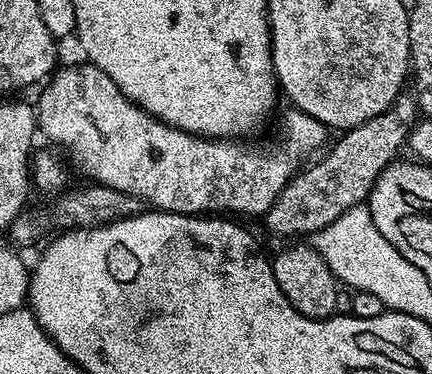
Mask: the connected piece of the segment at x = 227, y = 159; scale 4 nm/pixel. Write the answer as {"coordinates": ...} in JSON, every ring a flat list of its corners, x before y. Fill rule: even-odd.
{"coordinates":[[82,63,76,68,60,67,46,81,47,89,40,94,37,103,38,131,42,135,44,132,56,144,56,149,68,148,72,162,88,176,88,181,141,198,152,209,161,212,176,212,182,216,234,214,236,217,266,217,281,190,300,171,301,165,310,161,323,143,328,143,329,129,317,122,317,118,294,106,288,107,288,112,283,116,279,144,271,144,268,148,254,148,251,142,240,142,235,138,212,140,206,136,193,136,149,115,144,108,125,98,125,94,117,90,113,78,109,78,109,74,105,74,105,70,96,64]]}

